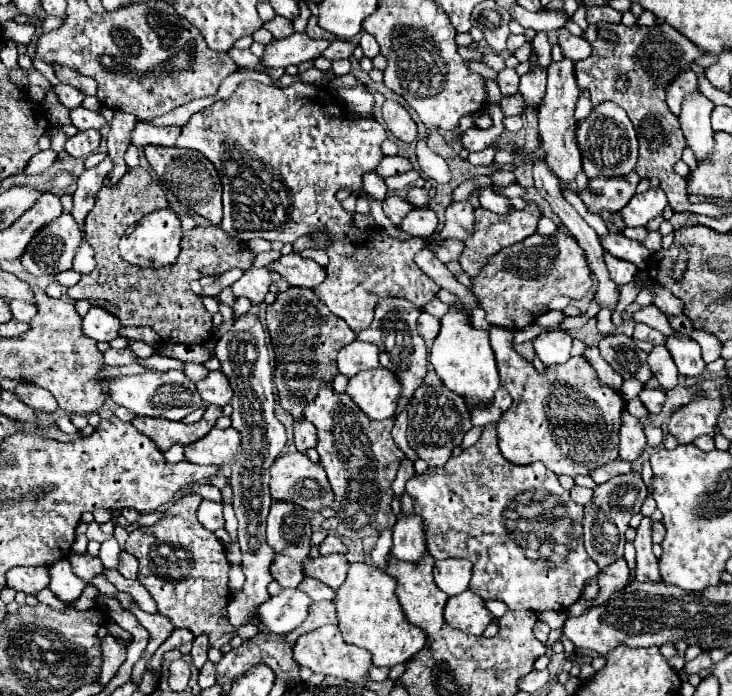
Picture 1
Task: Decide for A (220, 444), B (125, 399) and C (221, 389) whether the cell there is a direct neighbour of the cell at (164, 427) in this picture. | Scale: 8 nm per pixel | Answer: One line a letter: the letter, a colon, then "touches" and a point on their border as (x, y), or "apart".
A: touches (200, 438)
B: touches (158, 417)
C: touches (214, 405)

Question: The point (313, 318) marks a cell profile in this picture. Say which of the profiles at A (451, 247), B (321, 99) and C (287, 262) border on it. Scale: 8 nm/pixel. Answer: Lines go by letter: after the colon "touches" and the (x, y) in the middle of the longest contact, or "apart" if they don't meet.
A: apart
B: touches (332, 312)
C: touches (301, 287)

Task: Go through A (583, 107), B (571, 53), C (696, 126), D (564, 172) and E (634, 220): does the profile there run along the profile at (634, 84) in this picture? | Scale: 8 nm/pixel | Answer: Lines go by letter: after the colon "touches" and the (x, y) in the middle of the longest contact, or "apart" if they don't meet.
A: touches (589, 98)
B: touches (590, 48)
C: touches (681, 130)
D: touches (575, 78)
E: touches (664, 194)

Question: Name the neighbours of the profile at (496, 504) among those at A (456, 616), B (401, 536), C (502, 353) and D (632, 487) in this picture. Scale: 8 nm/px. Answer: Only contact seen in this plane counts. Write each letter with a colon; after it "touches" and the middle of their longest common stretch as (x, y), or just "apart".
A: touches (476, 593)
B: touches (424, 530)
C: touches (520, 464)
D: touches (584, 545)

